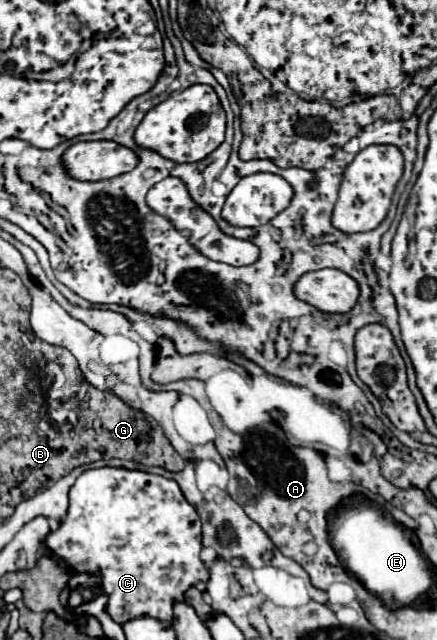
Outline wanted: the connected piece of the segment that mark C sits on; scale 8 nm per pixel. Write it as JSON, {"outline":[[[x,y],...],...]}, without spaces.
{"outline":[[[95,468],[95,470],[87,470],[83,472],[77,482],[73,484],[71,492],[69,492],[69,512],[65,516],[65,520],[59,524],[59,528],[55,532],[51,532],[45,540],[47,548],[59,556],[71,574],[77,574],[77,572],[87,572],[91,576],[97,576],[101,580],[99,586],[93,588],[93,598],[97,596],[107,596],[107,614],[117,622],[117,624],[125,624],[129,620],[135,620],[135,618],[157,618],[161,622],[173,622],[173,604],[177,602],[183,602],[185,600],[185,592],[193,586],[197,586],[199,582],[207,582],[209,580],[209,570],[205,568],[205,564],[201,562],[199,554],[201,554],[201,520],[195,512],[195,508],[185,500],[181,488],[177,486],[177,482],[173,480],[167,480],[163,476],[157,476],[157,474],[149,474],[149,472],[141,472],[141,470],[125,470],[125,468]]]}

